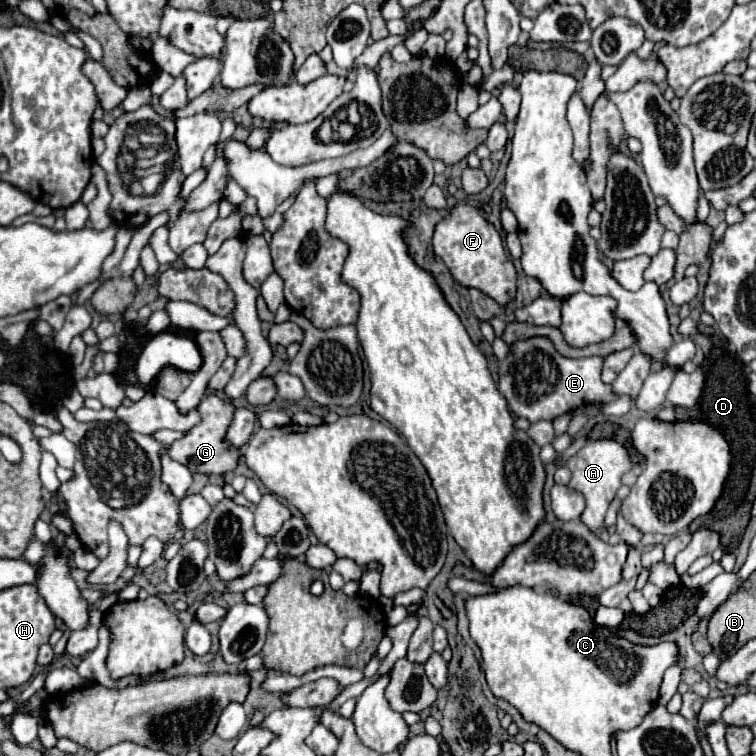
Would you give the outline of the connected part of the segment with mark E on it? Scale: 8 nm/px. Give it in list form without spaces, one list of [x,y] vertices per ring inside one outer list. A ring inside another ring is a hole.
[[[532,337],[516,341],[510,347],[510,355],[500,363],[498,389],[506,397],[508,407],[516,417],[524,417],[530,423],[540,419],[552,421],[562,413],[574,411],[576,407],[616,399],[610,385],[602,383],[600,371],[602,357],[568,359],[562,357],[546,337]]]

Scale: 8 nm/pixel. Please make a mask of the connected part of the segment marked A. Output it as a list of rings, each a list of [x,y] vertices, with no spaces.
[[[598,439],[598,441],[588,441],[574,457],[568,459],[566,467],[572,471],[572,479],[568,483],[568,487],[572,487],[574,491],[582,493],[586,499],[586,509],[580,515],[580,521],[592,531],[600,531],[604,529],[604,517],[608,511],[608,505],[612,503],[612,499],[616,497],[616,491],[620,489],[620,479],[626,471],[632,469],[632,461],[626,453],[626,449],[616,443],[614,439]]]

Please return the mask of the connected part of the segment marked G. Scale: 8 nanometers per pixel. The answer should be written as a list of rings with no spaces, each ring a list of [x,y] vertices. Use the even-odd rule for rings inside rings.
[[[208,393],[206,399],[198,405],[198,411],[202,415],[202,421],[196,427],[192,427],[186,437],[174,441],[168,449],[168,455],[174,461],[190,467],[192,473],[224,473],[226,469],[236,469],[238,449],[224,441],[226,429],[232,421],[232,415],[234,415],[232,403],[228,403],[224,397],[220,397],[216,393]]]

